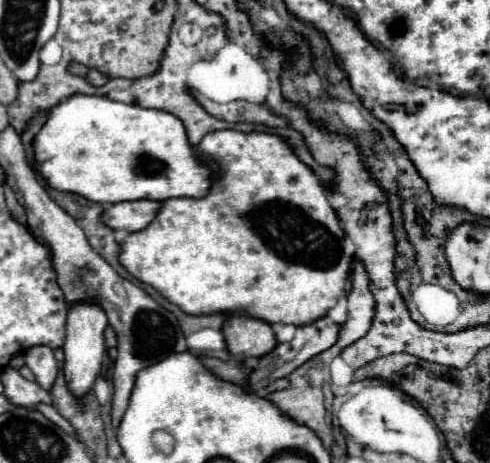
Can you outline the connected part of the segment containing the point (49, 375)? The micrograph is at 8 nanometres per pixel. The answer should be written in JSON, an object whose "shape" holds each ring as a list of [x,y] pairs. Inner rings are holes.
{"shape":[[[35,345],[33,349],[25,351],[25,365],[35,373],[37,383],[43,389],[51,389],[59,371],[59,365],[53,357],[53,349],[47,345]]]}

